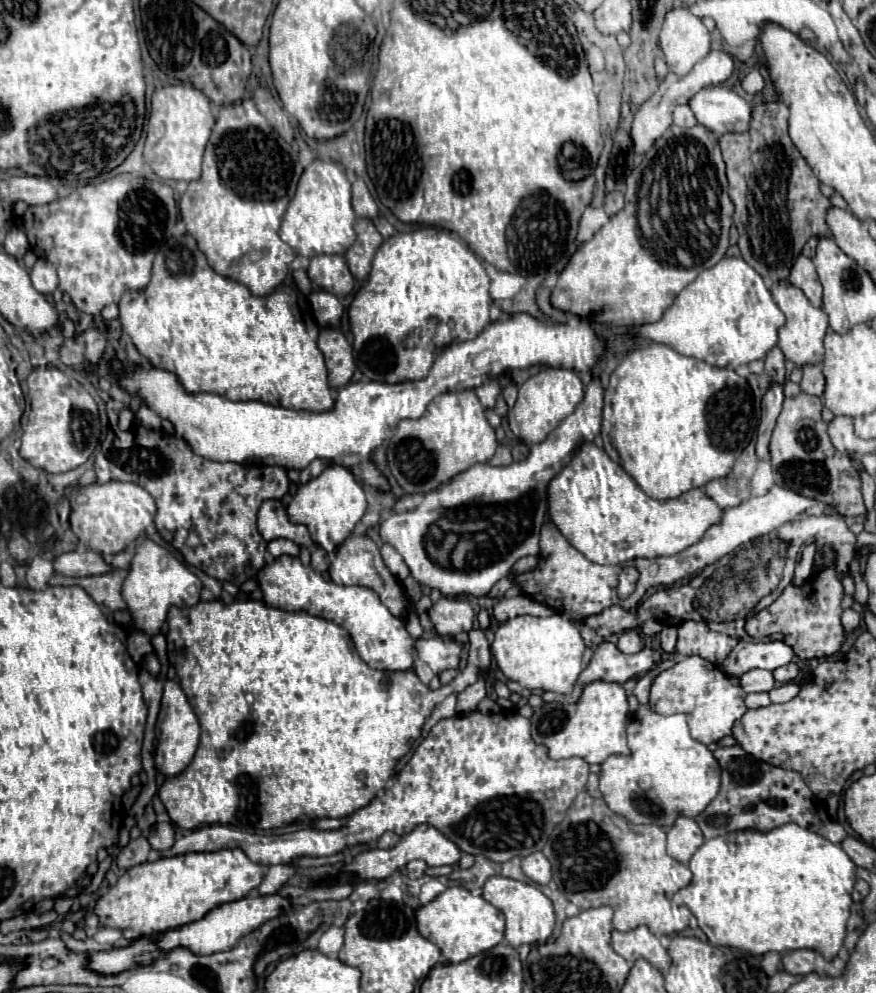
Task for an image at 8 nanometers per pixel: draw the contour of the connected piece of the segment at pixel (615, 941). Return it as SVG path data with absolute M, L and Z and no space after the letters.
M640 925L632 931L612 931L612 947L618 955L622 955L630 965L636 959L646 959L650 961L658 971L670 969L670 955L668 951L660 945L660 939L650 933L646 925Z

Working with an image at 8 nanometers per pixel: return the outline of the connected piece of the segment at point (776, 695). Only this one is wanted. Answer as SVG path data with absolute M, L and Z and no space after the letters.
M786 683L786 685L780 685L780 687L774 687L768 695L772 699L772 703L786 703L790 701L792 697L796 697L800 691L798 683Z

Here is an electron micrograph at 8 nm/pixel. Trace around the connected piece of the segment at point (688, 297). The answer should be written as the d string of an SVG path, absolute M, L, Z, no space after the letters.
M724 257L686 285L658 323L638 327L636 339L664 343L682 355L716 367L730 365L730 369L736 369L764 359L776 345L782 325L784 313L774 303L762 277L742 257Z

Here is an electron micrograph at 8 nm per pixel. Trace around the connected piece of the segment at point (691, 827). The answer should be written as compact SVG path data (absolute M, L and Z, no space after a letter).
M678 817L676 823L668 829L668 853L684 865L690 861L694 851L704 843L704 835L698 823L690 817Z

